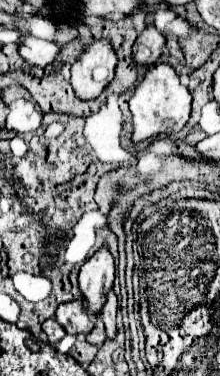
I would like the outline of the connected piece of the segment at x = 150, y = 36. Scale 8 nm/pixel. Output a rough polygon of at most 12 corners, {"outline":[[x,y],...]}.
{"outline":[[146,27],[132,47],[138,67],[162,57],[164,35]]}

